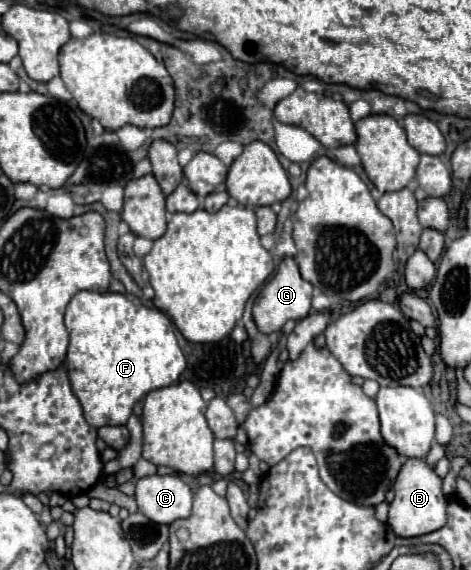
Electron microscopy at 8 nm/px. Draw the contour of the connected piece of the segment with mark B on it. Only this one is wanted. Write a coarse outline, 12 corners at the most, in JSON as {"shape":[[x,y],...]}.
{"shape":[[408,458],[394,482],[388,524],[422,536],[446,522],[434,466]]}

